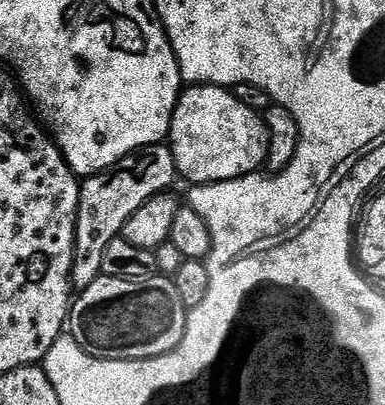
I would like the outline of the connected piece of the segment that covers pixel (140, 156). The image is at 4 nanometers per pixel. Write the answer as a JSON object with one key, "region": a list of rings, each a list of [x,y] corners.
{"region":[[[167,143],[150,145],[130,153],[113,168],[95,173],[82,182],[79,190],[79,210],[75,224],[75,258],[71,267],[71,284],[76,290],[88,289],[101,275],[101,255],[105,243],[123,232],[123,224],[153,195],[168,192],[177,181],[175,160]]]}

